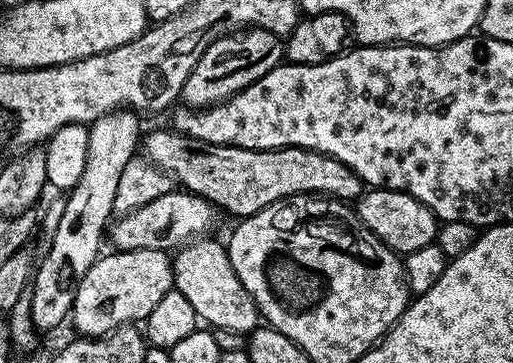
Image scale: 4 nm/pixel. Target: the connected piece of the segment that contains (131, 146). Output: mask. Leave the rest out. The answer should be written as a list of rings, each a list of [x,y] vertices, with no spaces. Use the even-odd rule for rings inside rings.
[[[115,111],[105,113],[89,126],[88,163],[84,163],[84,172],[80,174],[80,183],[69,190],[66,197],[67,206],[56,235],[53,236],[52,248],[48,257],[37,266],[32,278],[31,317],[38,331],[54,329],[70,316],[70,309],[76,299],[80,279],[100,256],[104,234],[115,216],[114,200],[116,186],[120,183],[120,171],[139,152],[140,133],[138,137],[139,114],[134,111]]]

